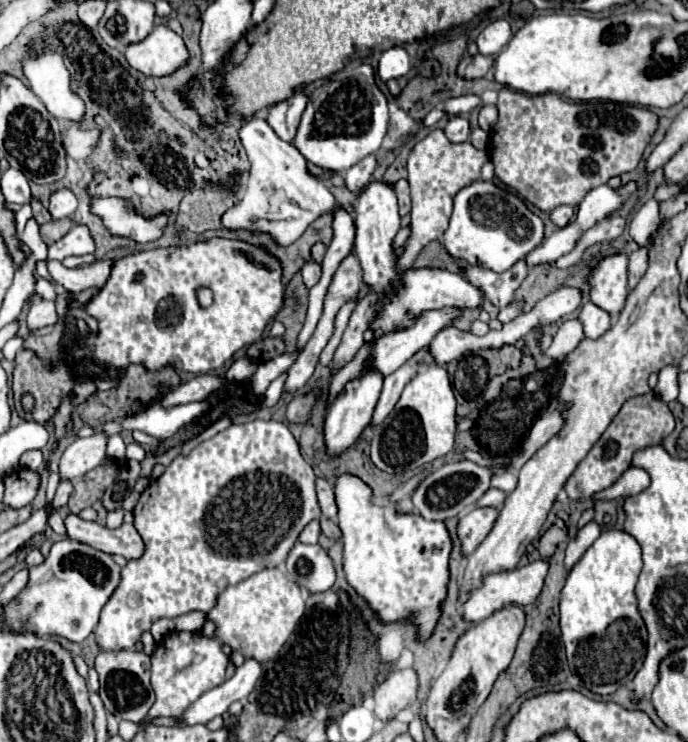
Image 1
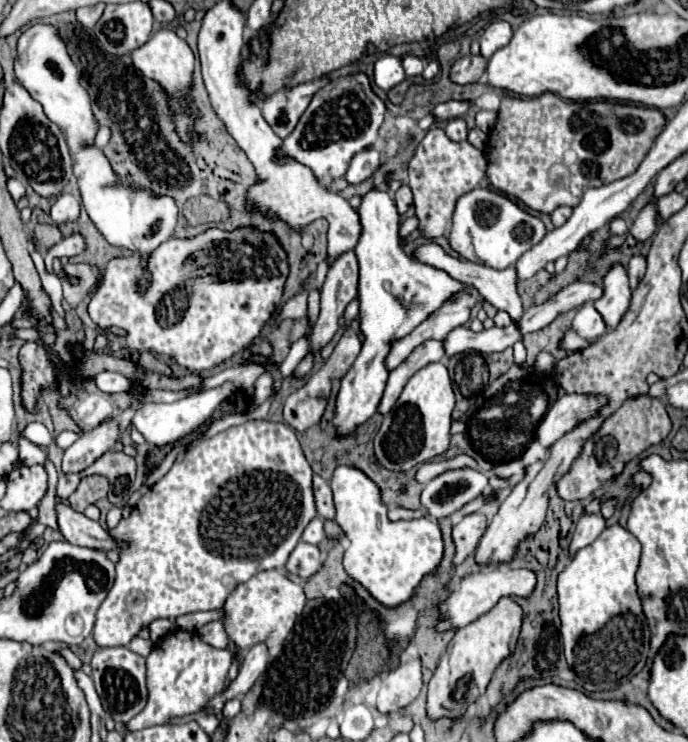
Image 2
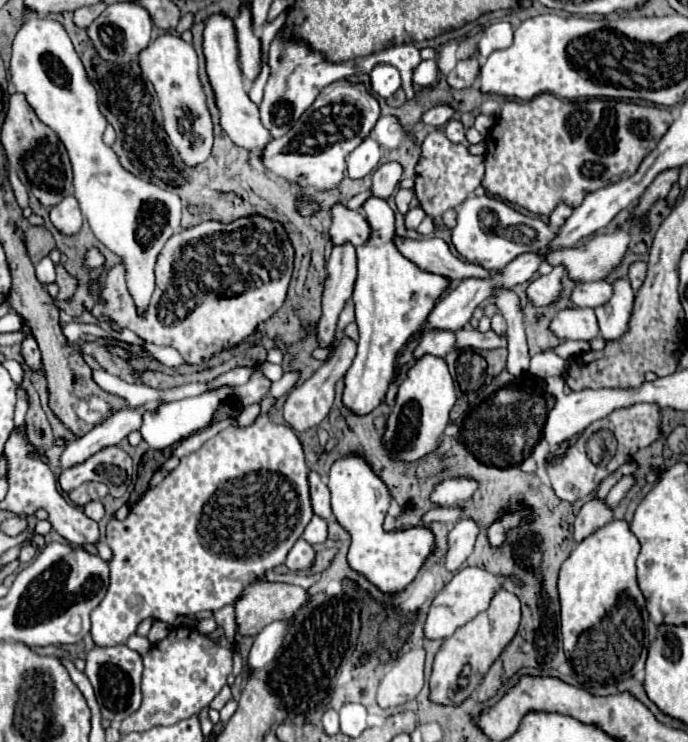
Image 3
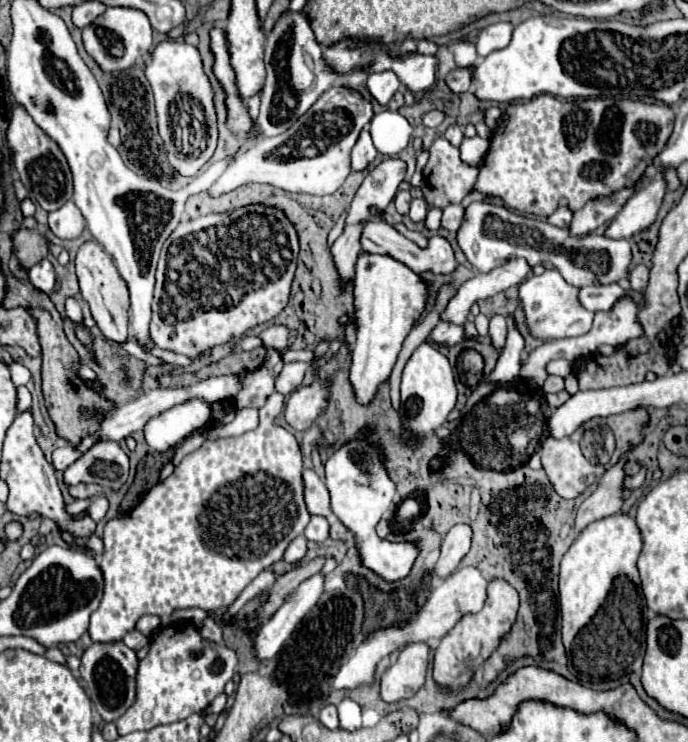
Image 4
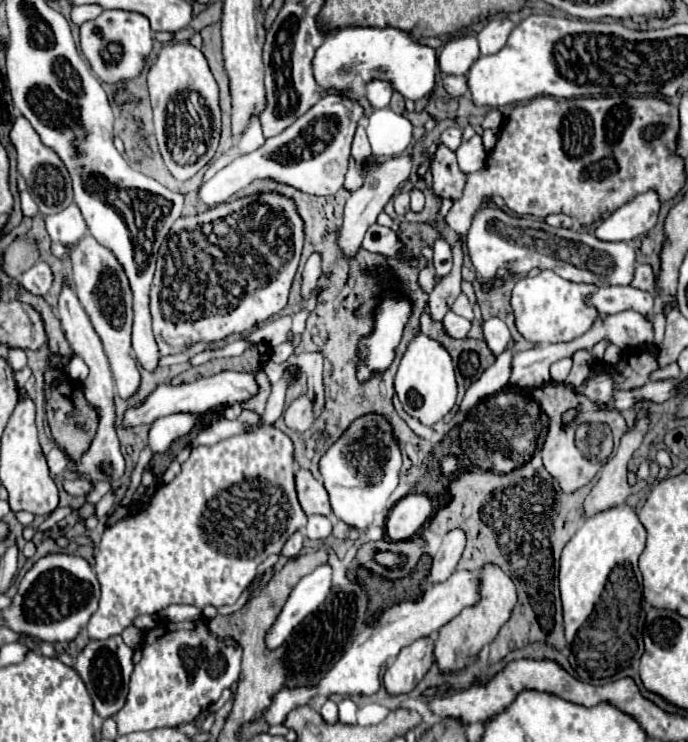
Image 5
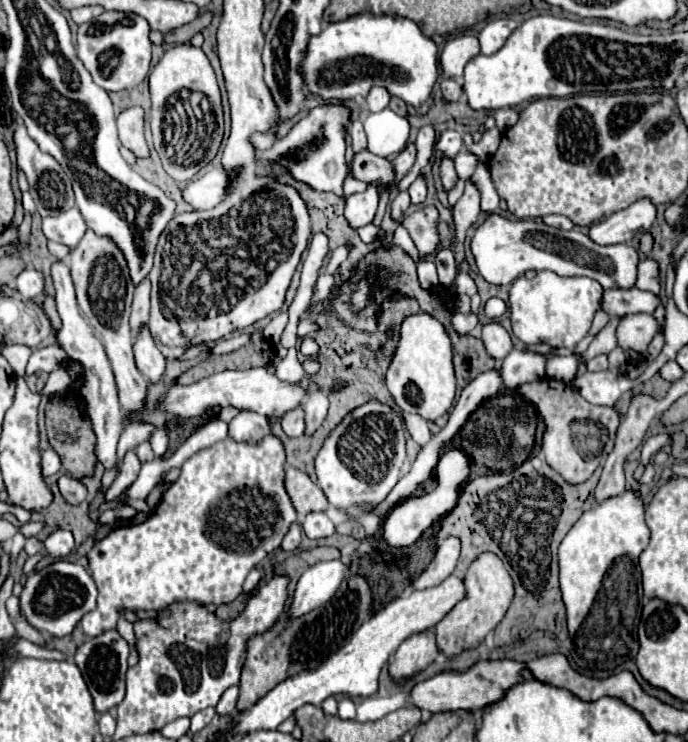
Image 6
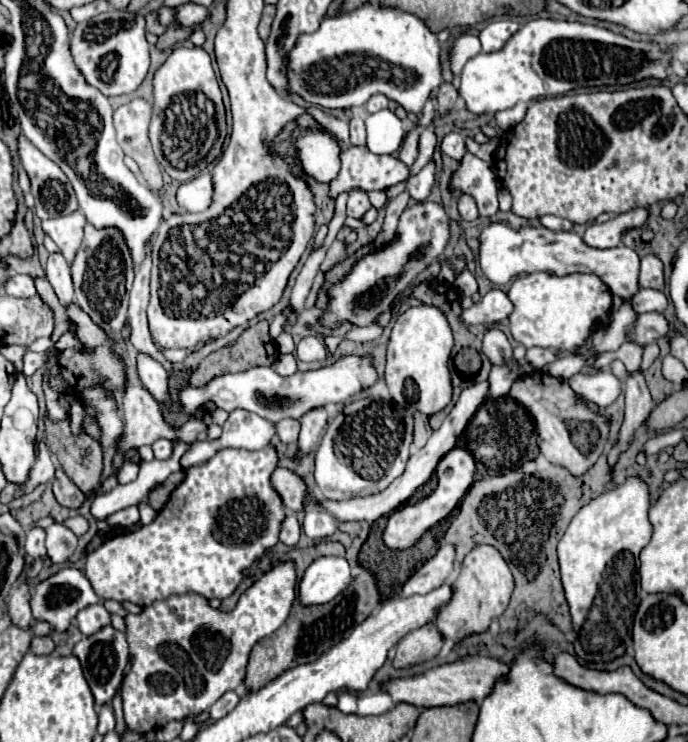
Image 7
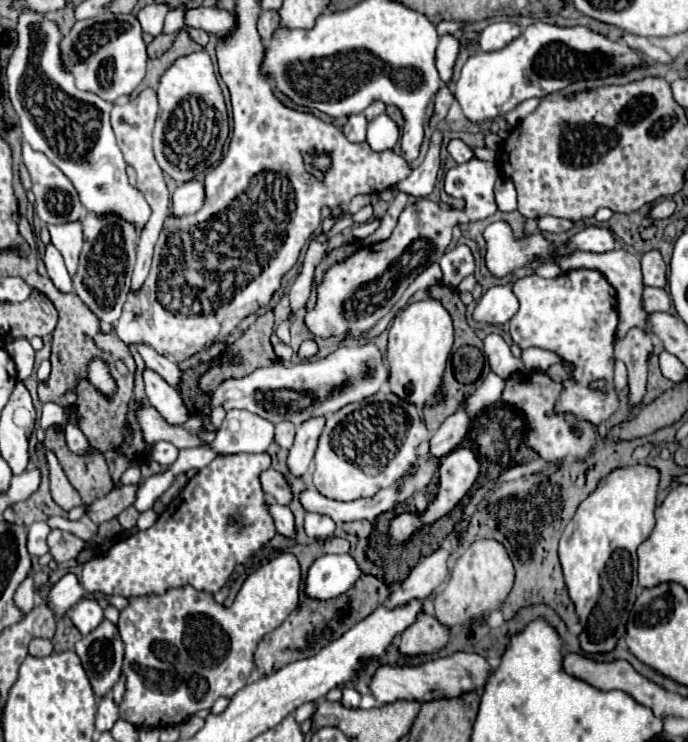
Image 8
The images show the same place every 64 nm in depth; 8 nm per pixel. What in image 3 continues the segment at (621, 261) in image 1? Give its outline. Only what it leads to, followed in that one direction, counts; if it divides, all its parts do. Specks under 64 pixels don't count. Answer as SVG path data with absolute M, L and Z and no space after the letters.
M616 280L614 296L610 298L610 302L596 308L600 336L606 342L618 340L618 338L622 338L622 334L626 334L632 306L634 306L634 290L630 288L630 284L626 280Z

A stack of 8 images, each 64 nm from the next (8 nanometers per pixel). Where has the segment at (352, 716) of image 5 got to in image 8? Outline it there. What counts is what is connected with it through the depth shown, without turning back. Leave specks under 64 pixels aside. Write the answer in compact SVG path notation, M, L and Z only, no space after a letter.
M344 688L342 692L344 692L344 696L342 696L342 704L344 704L344 706L354 708L354 706L360 704L360 698L362 698L362 696L360 696L358 690L354 690L354 688Z

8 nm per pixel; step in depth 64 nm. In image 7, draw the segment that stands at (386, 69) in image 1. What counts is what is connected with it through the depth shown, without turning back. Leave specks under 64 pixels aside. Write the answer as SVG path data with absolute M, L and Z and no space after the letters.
M376 94L366 102L366 112L370 112L370 114L378 112L378 110L384 110L384 108L388 108L388 98L382 96L382 94Z

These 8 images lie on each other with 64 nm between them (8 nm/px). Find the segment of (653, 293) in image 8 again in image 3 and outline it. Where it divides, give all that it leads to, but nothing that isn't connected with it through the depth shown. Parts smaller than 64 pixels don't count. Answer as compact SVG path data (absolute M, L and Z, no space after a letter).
M590 282L590 284L578 284L570 298L574 306L598 308L612 298L612 292L614 292L614 286L610 282Z

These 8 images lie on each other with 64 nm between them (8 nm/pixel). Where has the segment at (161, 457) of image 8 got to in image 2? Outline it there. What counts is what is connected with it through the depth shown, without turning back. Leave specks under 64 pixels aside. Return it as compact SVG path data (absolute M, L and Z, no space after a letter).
M226 382L226 384L218 386L218 388L212 388L212 390L194 394L194 396L188 396L188 398L172 402L172 404L146 404L132 418L132 424L146 438L146 442L150 442L154 446L166 446L166 444L172 444L176 440L188 436L190 432L198 430L212 416L212 412L218 408L218 404L222 400L226 400L234 390L236 390L236 386L230 384L230 382Z

